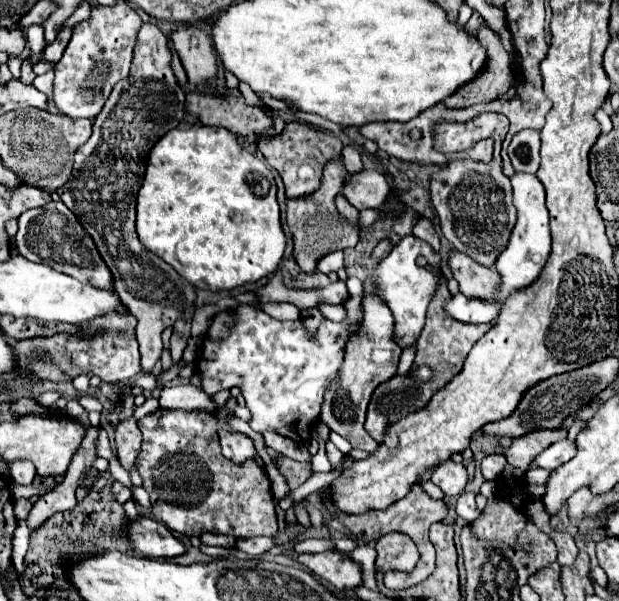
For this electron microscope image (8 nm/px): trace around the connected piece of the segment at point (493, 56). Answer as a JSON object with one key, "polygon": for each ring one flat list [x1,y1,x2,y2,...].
{"polygon":[[484,21,476,37,482,43,482,47,486,47,488,53,486,67,482,69,482,75,476,75,472,83,466,83,466,87,460,87,458,91,454,91,454,95,450,95,444,101,448,107,468,107,474,103,486,103,498,99,498,95,506,93,512,81,510,55,502,45,500,35,492,31]]}

